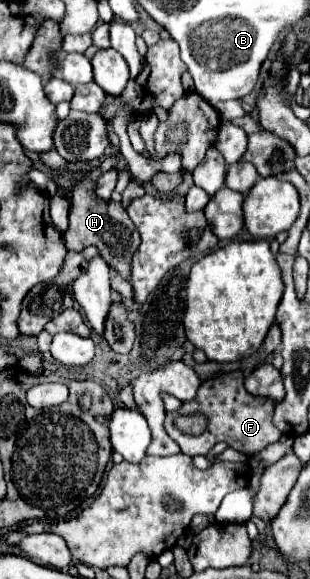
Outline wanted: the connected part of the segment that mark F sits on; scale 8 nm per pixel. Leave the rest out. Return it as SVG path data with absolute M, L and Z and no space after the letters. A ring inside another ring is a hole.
M234 371L234 373L224 373L220 375L218 379L212 379L212 381L204 381L198 389L198 395L184 403L180 407L180 415L194 415L194 413L200 413L206 417L206 429L204 433L200 435L186 435L182 433L176 425L174 425L174 419L176 419L176 413L166 413L166 431L168 435L180 445L182 453L190 455L190 457L196 457L196 455L208 455L210 449L224 441L228 443L228 446L236 451L243 453L247 456L259 453L270 443L276 443L282 433L274 427L272 423L272 413L274 413L274 407L276 403L268 397L254 397L250 395L246 389L244 389L244 377L240 371Z

